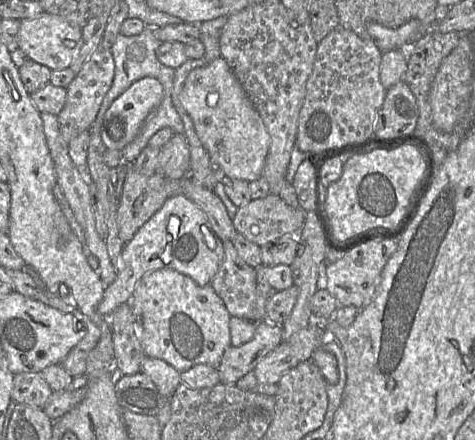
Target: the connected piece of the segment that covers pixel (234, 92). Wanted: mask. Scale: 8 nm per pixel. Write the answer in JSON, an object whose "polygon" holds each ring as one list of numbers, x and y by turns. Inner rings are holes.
{"polygon":[[219,57,206,66,192,70,183,84,179,101,190,116,195,132,215,167,231,179,251,182,262,177,270,136,262,118,224,58]]}

